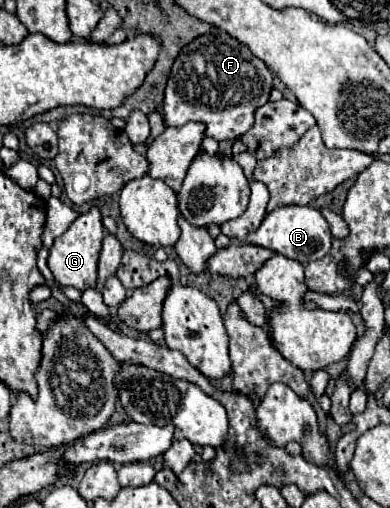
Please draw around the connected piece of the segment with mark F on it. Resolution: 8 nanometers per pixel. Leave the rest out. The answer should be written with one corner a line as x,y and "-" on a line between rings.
213,28
213,32
199,36
187,44
169,74
163,100
163,118
167,126
183,126
185,122
203,122
207,136
215,140
237,140
255,124
255,110
269,102
273,90
271,70
251,54
251,50
237,42
227,32

